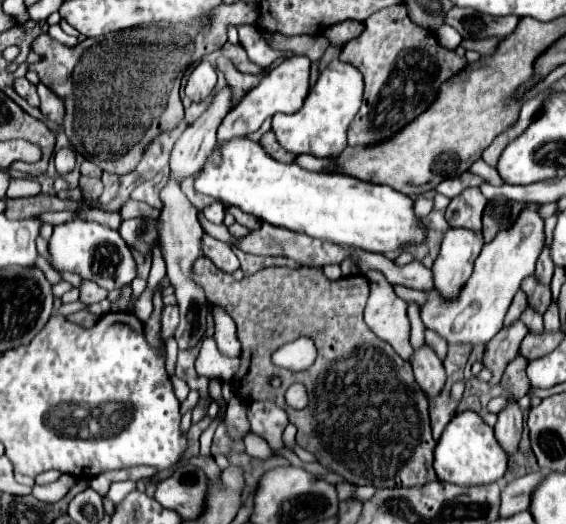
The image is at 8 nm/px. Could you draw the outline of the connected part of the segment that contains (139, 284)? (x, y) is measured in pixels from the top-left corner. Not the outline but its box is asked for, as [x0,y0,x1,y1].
[126,277,146,311]

